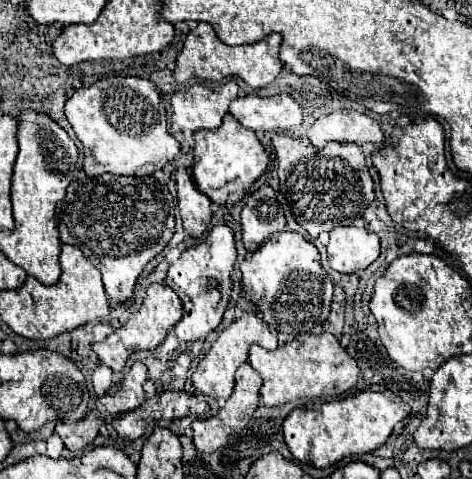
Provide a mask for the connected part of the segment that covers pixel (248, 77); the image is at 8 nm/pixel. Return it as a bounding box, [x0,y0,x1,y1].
[174,22,282,88]

